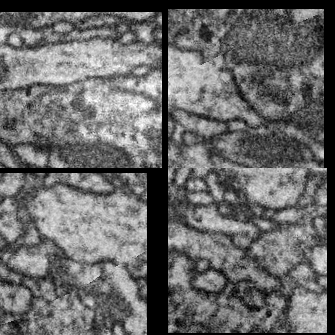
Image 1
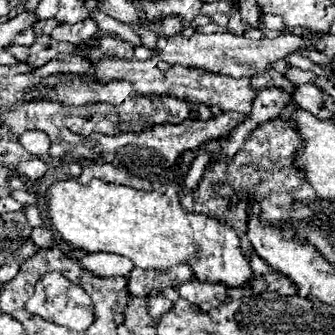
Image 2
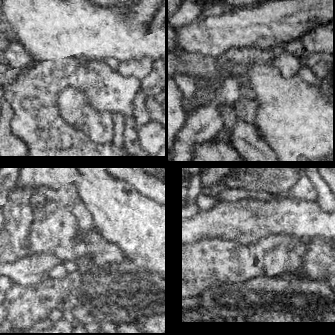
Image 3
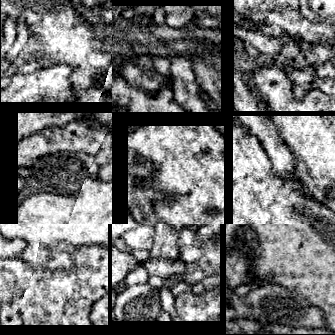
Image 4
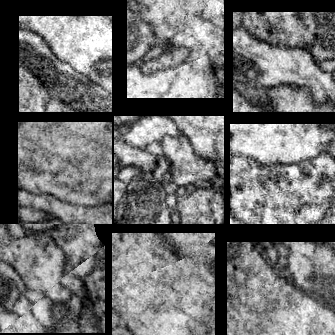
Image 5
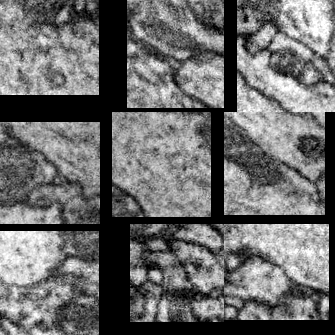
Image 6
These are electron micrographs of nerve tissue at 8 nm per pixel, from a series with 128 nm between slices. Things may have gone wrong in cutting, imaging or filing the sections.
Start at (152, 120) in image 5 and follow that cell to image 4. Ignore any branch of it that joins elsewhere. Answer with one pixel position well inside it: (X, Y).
(142, 239)

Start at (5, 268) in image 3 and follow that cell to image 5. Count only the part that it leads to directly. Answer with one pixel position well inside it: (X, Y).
(129, 156)

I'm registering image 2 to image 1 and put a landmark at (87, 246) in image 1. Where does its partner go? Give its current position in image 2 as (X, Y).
(134, 250)

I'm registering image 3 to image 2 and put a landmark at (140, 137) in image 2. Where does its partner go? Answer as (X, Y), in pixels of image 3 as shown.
(307, 281)

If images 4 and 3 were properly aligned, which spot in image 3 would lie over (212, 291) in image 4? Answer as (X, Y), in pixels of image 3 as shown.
(46, 286)

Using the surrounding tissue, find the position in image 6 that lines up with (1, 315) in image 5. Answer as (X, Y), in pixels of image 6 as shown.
(288, 84)

